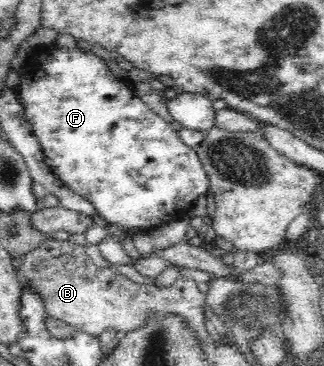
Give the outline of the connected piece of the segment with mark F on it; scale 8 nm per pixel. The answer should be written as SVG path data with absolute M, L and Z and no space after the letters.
M54 45L43 46L35 52L35 55L29 60L29 68L21 70L20 78L23 82L19 86L18 95L24 106L24 117L32 126L33 136L38 140L41 147L43 161L46 168L56 179L58 184L69 189L69 192L77 194L79 197L85 198L88 202L97 208L98 214L108 223L107 238L98 244L101 255L113 264L132 264L129 254L124 250L122 242L126 238L130 238L130 231L133 233L153 231L169 223L172 218L179 214L184 214L191 209L194 201L200 195L206 195L210 187L210 178L203 168L199 155L194 147L185 145L179 137L179 132L166 122L159 114L156 114L151 108L141 100L131 87L131 82L120 80L109 70L106 61L99 57L93 50L85 52L81 48L57 48Z

